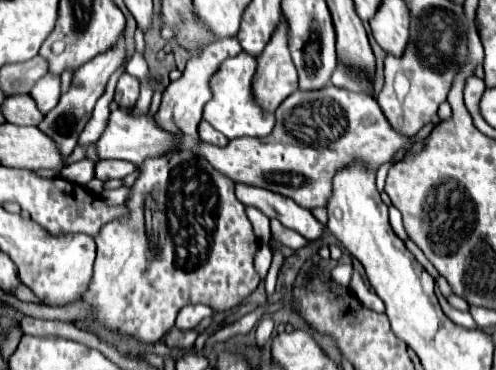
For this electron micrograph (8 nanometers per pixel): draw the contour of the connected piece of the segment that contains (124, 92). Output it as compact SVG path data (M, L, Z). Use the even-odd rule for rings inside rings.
M123 72L121 78L119 78L119 82L117 82L115 102L117 102L119 106L129 108L129 106L135 106L137 98L139 98L139 80L133 78L131 74Z

